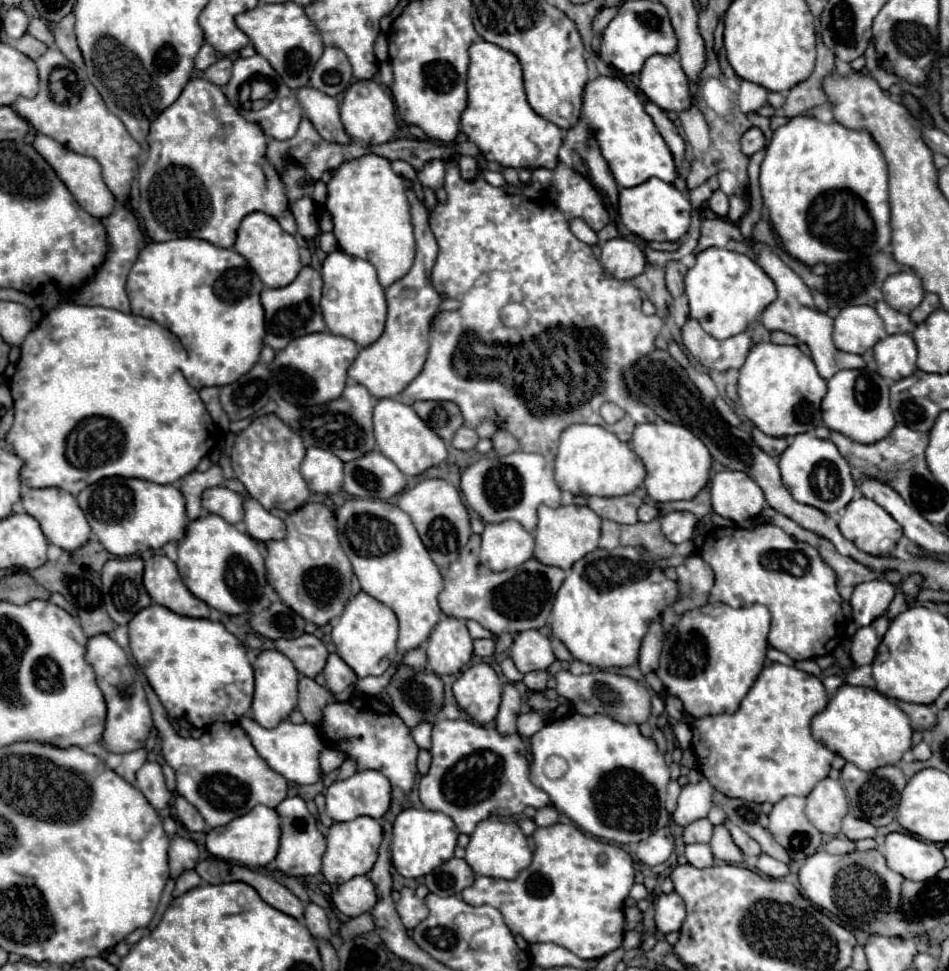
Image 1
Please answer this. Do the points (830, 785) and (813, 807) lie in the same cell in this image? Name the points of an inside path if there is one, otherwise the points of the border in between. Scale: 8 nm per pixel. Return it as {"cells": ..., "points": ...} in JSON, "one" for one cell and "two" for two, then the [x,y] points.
{"cells":"one","points":[[823,800]]}

